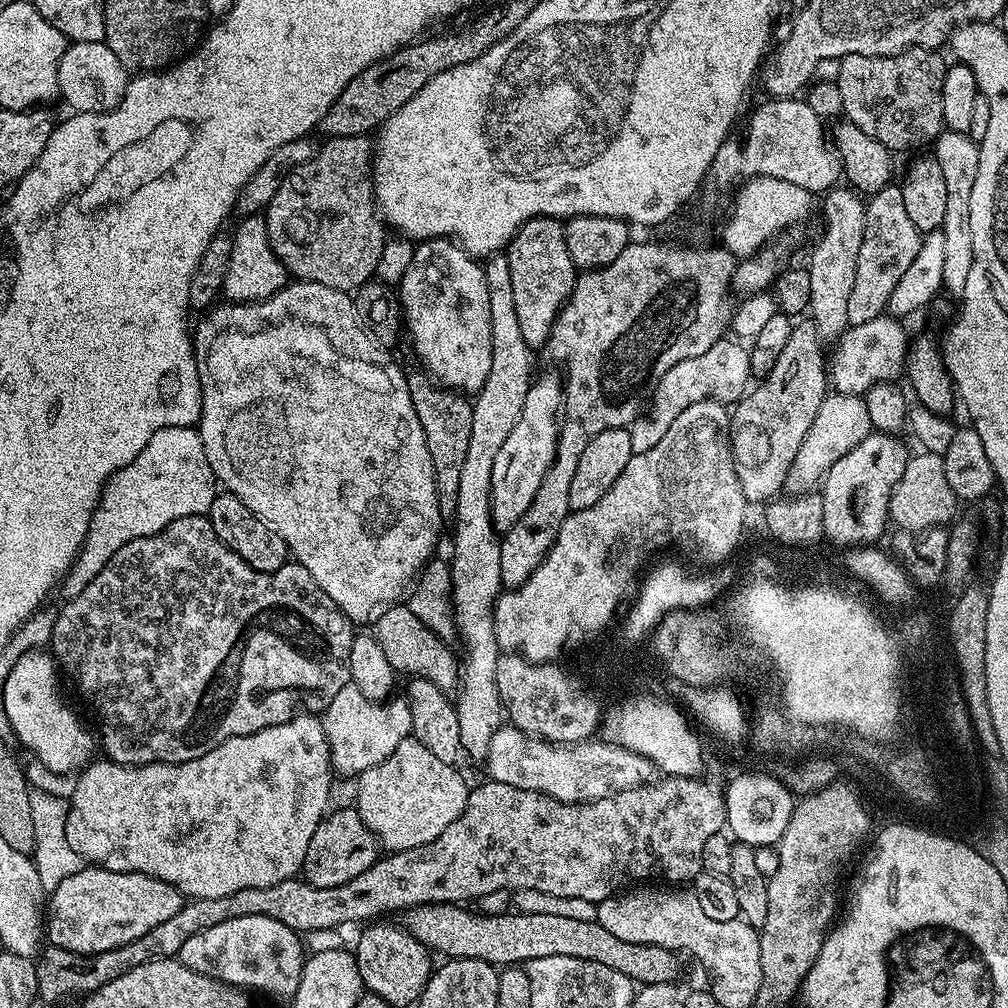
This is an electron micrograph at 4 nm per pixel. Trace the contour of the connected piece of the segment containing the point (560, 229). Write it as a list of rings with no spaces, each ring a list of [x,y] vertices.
[[[535,216],[522,225],[506,249],[510,264],[510,283],[514,290],[514,310],[518,313],[518,326],[528,347],[543,349],[560,307],[568,301],[576,285],[578,269],[566,250],[564,224],[553,216]]]

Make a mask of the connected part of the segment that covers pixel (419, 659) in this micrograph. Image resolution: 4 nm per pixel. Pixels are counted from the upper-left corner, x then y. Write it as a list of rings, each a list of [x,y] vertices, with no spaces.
[[[397,602],[385,607],[375,617],[370,634],[382,646],[386,659],[397,674],[410,672],[410,676],[434,682],[442,691],[451,693],[460,683],[458,656],[451,652],[449,645],[440,640],[426,625],[422,624],[417,615],[412,614],[407,603]]]

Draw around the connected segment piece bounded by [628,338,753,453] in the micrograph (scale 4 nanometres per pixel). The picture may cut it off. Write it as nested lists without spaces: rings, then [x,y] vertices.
[[[721,338],[717,344],[710,346],[710,350],[706,350],[706,354],[698,354],[698,358],[686,358],[686,362],[670,366],[652,391],[646,411],[628,428],[633,453],[645,452],[650,450],[650,446],[655,446],[662,439],[662,434],[670,430],[670,422],[674,422],[686,406],[694,406],[694,402],[703,400],[739,401],[749,387],[748,380],[752,379],[748,348],[732,338]]]

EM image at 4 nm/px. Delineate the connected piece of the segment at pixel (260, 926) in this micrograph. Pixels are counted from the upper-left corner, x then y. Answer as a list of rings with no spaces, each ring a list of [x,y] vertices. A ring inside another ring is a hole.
[[[250,914],[230,918],[230,922],[218,922],[218,926],[210,926],[192,935],[182,945],[178,959],[203,976],[233,984],[252,994],[265,992],[288,1002],[298,990],[306,959],[306,948],[304,952],[300,940],[301,933],[290,930],[290,926],[282,926],[282,922],[274,922],[274,918]]]

